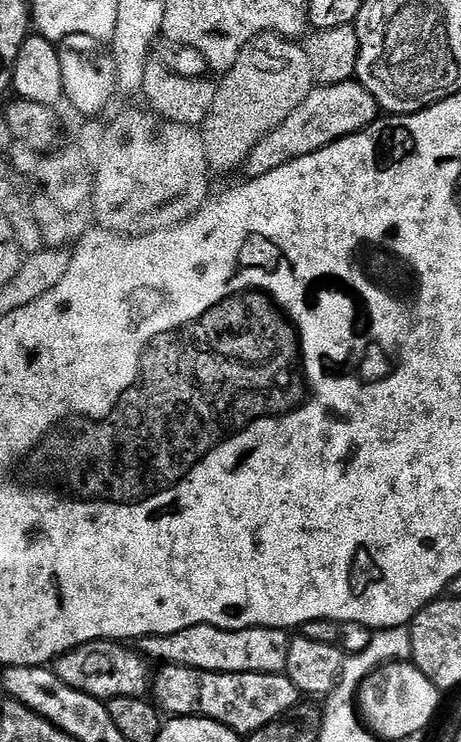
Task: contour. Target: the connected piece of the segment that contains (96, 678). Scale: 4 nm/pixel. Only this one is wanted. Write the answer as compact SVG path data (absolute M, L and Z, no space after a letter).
M95 640L89 644L80 644L73 652L67 652L66 655L55 661L54 671L66 686L73 687L74 690L81 691L82 694L92 695L94 698L105 702L123 696L147 697L150 692L149 661L139 651L133 650L131 652L128 648L131 647L114 640Z

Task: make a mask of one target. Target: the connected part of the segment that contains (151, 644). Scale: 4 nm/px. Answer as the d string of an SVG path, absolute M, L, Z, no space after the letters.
M190 626L178 634L141 636L138 648L149 661L177 664L207 672L283 673L288 666L290 636L283 628L222 630L214 626Z

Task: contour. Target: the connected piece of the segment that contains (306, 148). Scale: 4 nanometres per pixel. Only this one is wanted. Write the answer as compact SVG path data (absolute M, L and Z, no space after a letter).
M359 82L347 84L326 84L313 87L311 94L282 122L282 126L275 128L248 156L246 169L248 176L255 178L270 174L270 170L278 170L278 166L286 166L291 160L306 158L342 138L361 132L370 127L378 118L376 99Z

